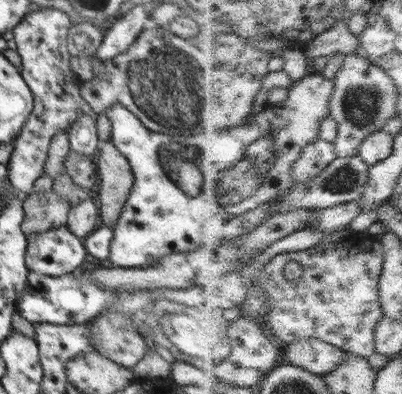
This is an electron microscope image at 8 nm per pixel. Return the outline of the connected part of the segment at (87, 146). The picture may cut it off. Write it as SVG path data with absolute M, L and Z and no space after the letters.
M81 115L68 131L70 151L93 156L98 151L101 140L97 138L96 116Z

